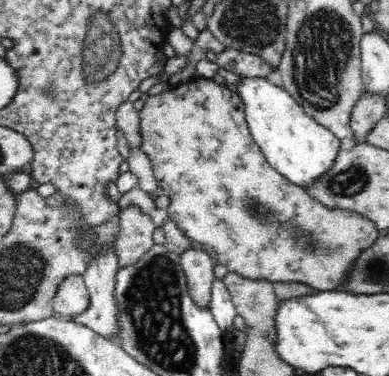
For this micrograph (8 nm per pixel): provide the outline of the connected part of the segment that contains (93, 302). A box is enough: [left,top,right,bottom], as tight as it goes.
[70,245,119,340]

